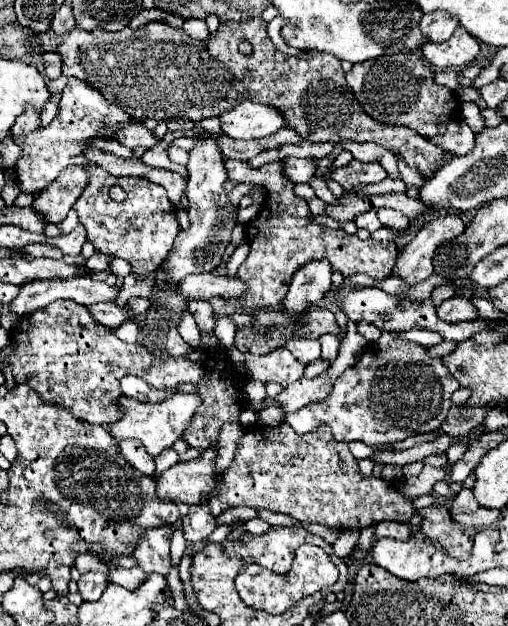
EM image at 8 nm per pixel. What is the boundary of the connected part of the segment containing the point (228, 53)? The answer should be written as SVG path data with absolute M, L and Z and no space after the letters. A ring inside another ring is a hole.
M253 18L251 22L243 22L243 26L235 22L219 24L219 30L215 34L209 34L207 40L195 40L187 36L181 28L171 28L165 22L149 22L137 30L123 28L121 32L105 32L105 30L71 30L71 34L51 34L51 30L37 34L39 42L47 52L57 52L63 58L63 74L75 76L79 80L85 80L87 84L95 86L107 102L119 106L125 110L131 118L155 118L159 122L167 118L181 118L181 120L205 120L211 116L219 116L243 98L251 102L263 102L271 104L279 110L283 110L283 116L287 118L287 126L295 128L305 140L309 142L373 142L383 148L387 148L391 154L401 158L407 166L413 166L419 170L423 178L431 178L439 168L443 168L447 162L455 158L455 154L443 150L441 146L427 142L427 138L419 134L411 134L405 126L383 126L381 122L375 122L373 118L367 118L363 110L359 110L359 102L355 102L355 96L351 94L351 88L345 82L345 72L341 70L341 62L323 52L301 52L299 56L287 56L275 50L271 44L265 22L261 18ZM243 40L253 44L253 54L243 56L237 50L237 44Z

